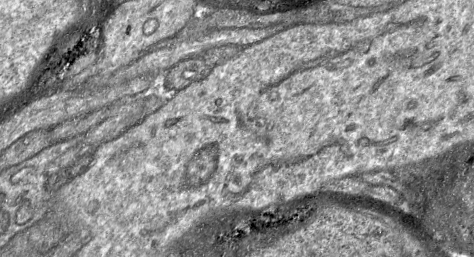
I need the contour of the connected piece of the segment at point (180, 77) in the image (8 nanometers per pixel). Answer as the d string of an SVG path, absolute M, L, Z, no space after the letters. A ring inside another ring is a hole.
M200 56L184 59L163 75L155 75L156 87L150 89L153 94L164 99L166 103L175 92L187 87L194 81L205 78L212 68Z

